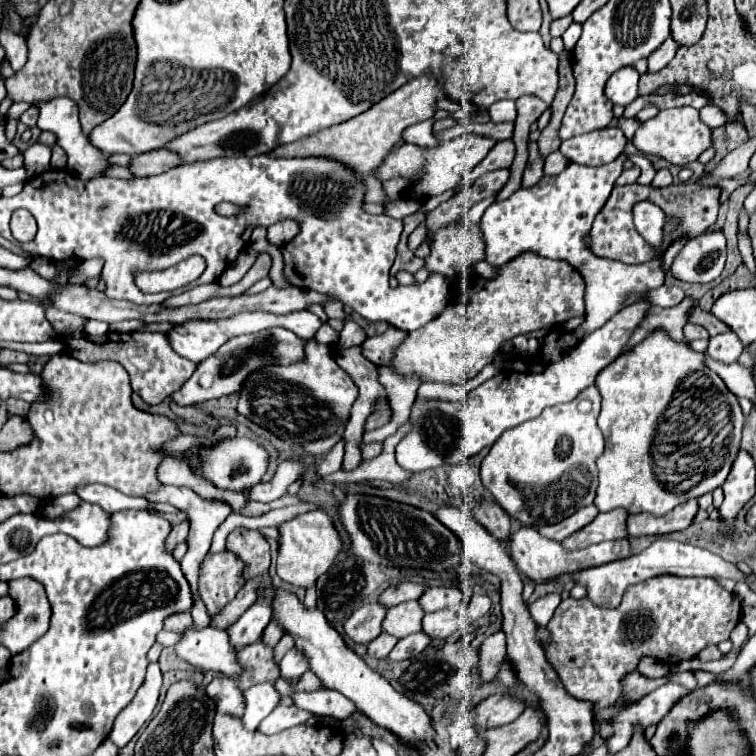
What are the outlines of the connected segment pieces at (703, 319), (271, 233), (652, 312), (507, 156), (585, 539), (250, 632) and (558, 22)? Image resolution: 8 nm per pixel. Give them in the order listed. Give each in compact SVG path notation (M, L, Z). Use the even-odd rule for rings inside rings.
M695 305L693 309L691 309L691 313L689 313L691 317L689 317L689 323L697 323L697 325L701 325L701 327L705 327L707 331L709 331L709 335L713 337L713 335L717 335L717 333L723 333L723 331L729 331L729 327L727 325L723 325L721 321L717 321L711 313L707 313L707 311L703 311L699 305Z
M279 221L267 227L267 241L275 247L283 247L299 233L299 225L295 221Z
M683 299L677 307L671 307L671 309L649 307L645 317L643 317L643 321L633 331L633 335L629 337L629 341L627 341L627 345L623 347L621 353L631 351L635 345L639 345L655 329L663 329L673 341L681 341L683 339L683 325L687 323L687 313L689 313L689 309L693 305L695 305L695 301Z
M499 141L489 155L483 159L483 163L479 167L475 167L471 171L471 179L477 179L489 171L497 171L497 169L509 169L515 157L515 149L513 149L513 141Z
M625 509L601 513L587 527L579 529L575 535L571 535L567 541L563 541L563 547L583 549L583 547L589 547L589 545L595 545L601 541L623 539L623 537L627 537L627 517L629 517L629 513Z
M269 593L261 601L257 601L251 609L247 609L239 617L237 623L233 623L233 627L229 629L231 645L235 645L239 649L239 647L245 647L245 645L257 641L263 635L263 629L271 621L271 613L273 613L271 601L273 601L273 597Z
M571 15L561 17L561 19L555 19L555 21L551 23L551 35L553 35L553 37L561 37L561 35L565 33L565 29L567 29L571 23L573 23Z

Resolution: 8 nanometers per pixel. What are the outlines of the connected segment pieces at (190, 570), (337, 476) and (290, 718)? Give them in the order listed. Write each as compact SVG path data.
M163 485L163 487L159 487L157 491L147 493L147 495L143 495L143 497L145 497L149 503L169 503L169 505L175 505L175 507L183 509L183 511L189 515L189 523L191 523L191 529L189 529L189 535L187 535L187 545L189 545L189 547L187 547L187 553L185 553L185 557L183 557L183 561L181 561L181 571L183 571L183 575L187 577L189 587L191 587L191 593L193 593L193 599L195 599L193 609L191 609L193 621L197 623L199 629L203 629L205 625L209 625L211 619L209 619L209 615L207 615L207 611L205 611L203 603L201 603L201 599L199 599L199 591L197 591L199 569L201 569L201 563L203 563L209 547L211 547L211 539L213 539L215 529L230 515L231 507L229 507L227 501L221 501L221 499L205 499L205 497L197 495L197 493L195 493L193 489L189 489L189 487L173 487L173 485Z
M409 421L403 423L395 435L391 435L383 445L383 453L371 461L363 461L355 471L337 471L333 475L323 477L323 483L353 483L353 481L373 481L373 479L383 479L383 481L391 481L391 483L405 483L405 479L409 479L409 475L413 475L411 471L401 469L395 463L395 455L393 455L393 447L403 439L403 435L409 433Z
M279 705L271 715L267 715L267 719L263 719L263 723L259 725L259 731L263 731L263 733L279 733L279 731L285 731L289 727L307 723L309 719L311 719L309 711L299 709L295 705L293 707Z

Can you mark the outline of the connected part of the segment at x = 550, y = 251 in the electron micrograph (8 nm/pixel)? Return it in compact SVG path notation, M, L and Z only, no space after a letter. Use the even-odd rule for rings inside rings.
M607 127L605 131L593 131L563 141L559 151L573 163L569 163L559 175L543 177L537 185L529 189L519 189L509 199L493 203L481 219L486 245L485 260L489 264L501 266L529 251L547 259L567 261L583 275L587 319L579 329L575 329L577 339L587 337L607 319L611 319L615 311L621 311L621 305L629 293L651 291L663 285L665 279L661 271L661 255L651 263L625 265L611 259L599 259L583 243L585 235L591 231L595 215L601 211L607 197L611 195L615 179L623 171L625 155L621 155L621 151L625 143L627 139L619 127Z

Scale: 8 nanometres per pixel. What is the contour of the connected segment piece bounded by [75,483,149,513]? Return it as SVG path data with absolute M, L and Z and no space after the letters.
M91 483L91 485L83 485L75 489L75 495L79 495L83 501L91 501L97 503L99 507L107 509L109 513L115 513L119 509L143 509L149 507L145 503L145 499L141 497L129 497L109 485L101 485L101 483Z

